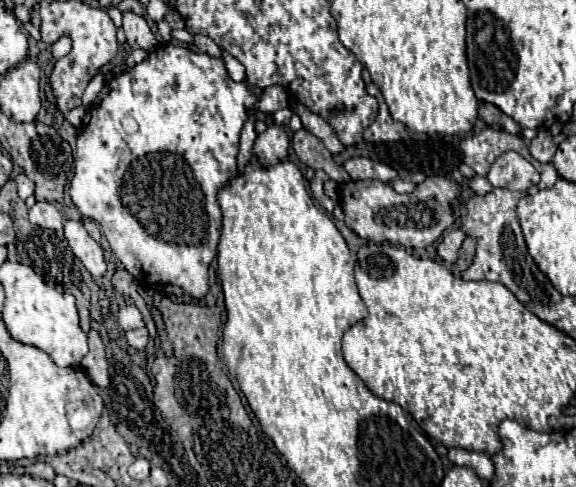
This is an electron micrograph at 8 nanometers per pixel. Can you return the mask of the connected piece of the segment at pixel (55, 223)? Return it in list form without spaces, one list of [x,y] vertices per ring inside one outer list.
[[[35,202],[35,206],[29,210],[29,220],[31,224],[49,230],[63,228],[63,214],[49,202]]]

